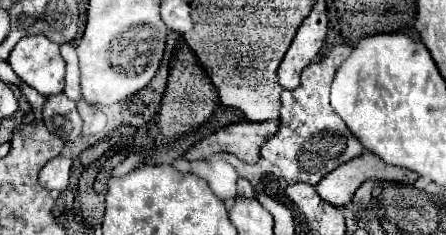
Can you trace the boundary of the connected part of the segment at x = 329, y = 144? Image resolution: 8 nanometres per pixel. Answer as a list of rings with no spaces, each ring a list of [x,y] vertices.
[[[337,44],[333,50],[315,64],[309,64],[301,74],[301,86],[297,90],[285,90],[281,94],[281,118],[277,134],[267,140],[261,148],[261,156],[271,164],[279,166],[287,184],[311,184],[333,172],[337,166],[353,160],[363,152],[359,140],[351,134],[351,130],[343,124],[343,120],[329,106],[329,90],[335,78],[337,68],[349,58],[351,46]]]

